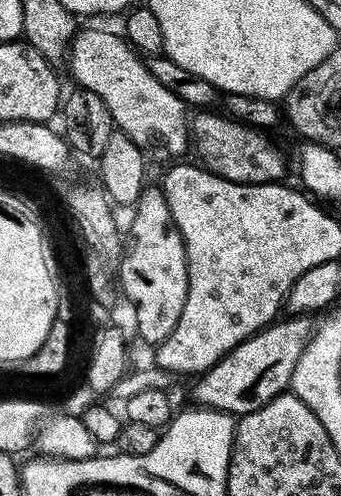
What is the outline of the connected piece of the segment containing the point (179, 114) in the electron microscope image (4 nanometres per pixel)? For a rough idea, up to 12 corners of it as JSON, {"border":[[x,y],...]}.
{"border":[[84,29],[67,62],[136,145],[188,150],[185,102],[120,32]]}

